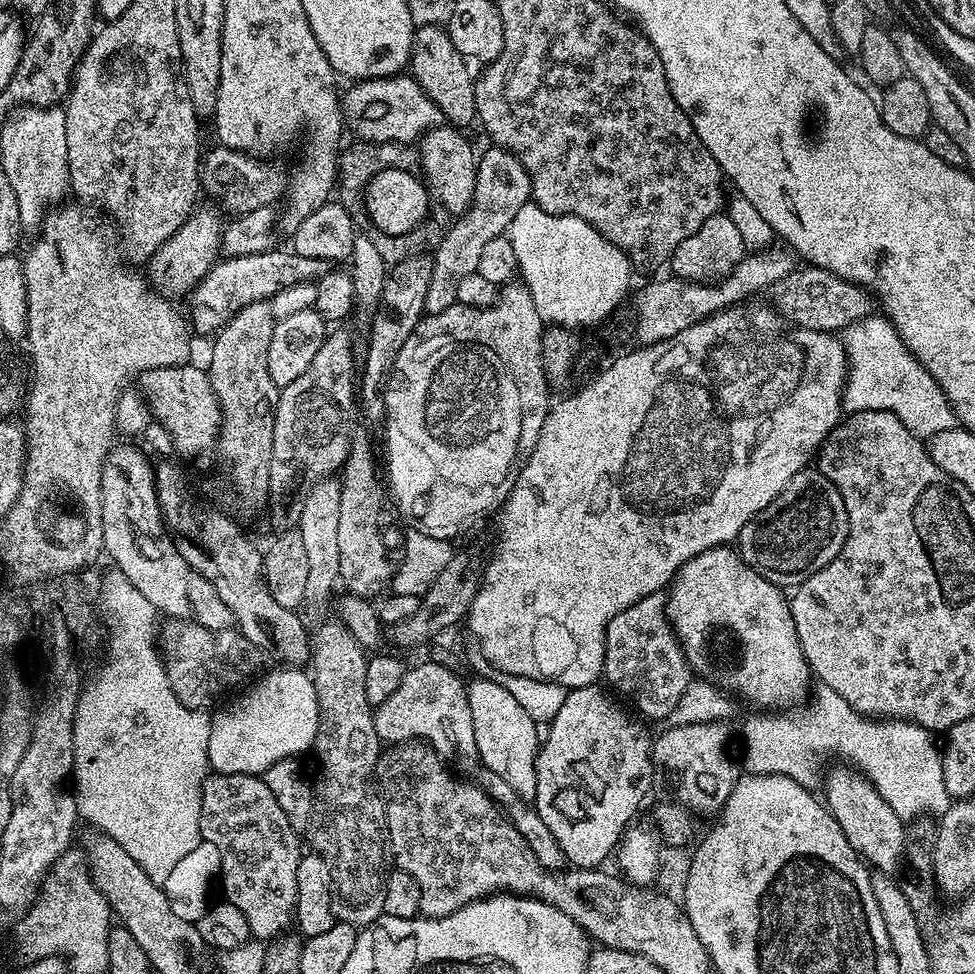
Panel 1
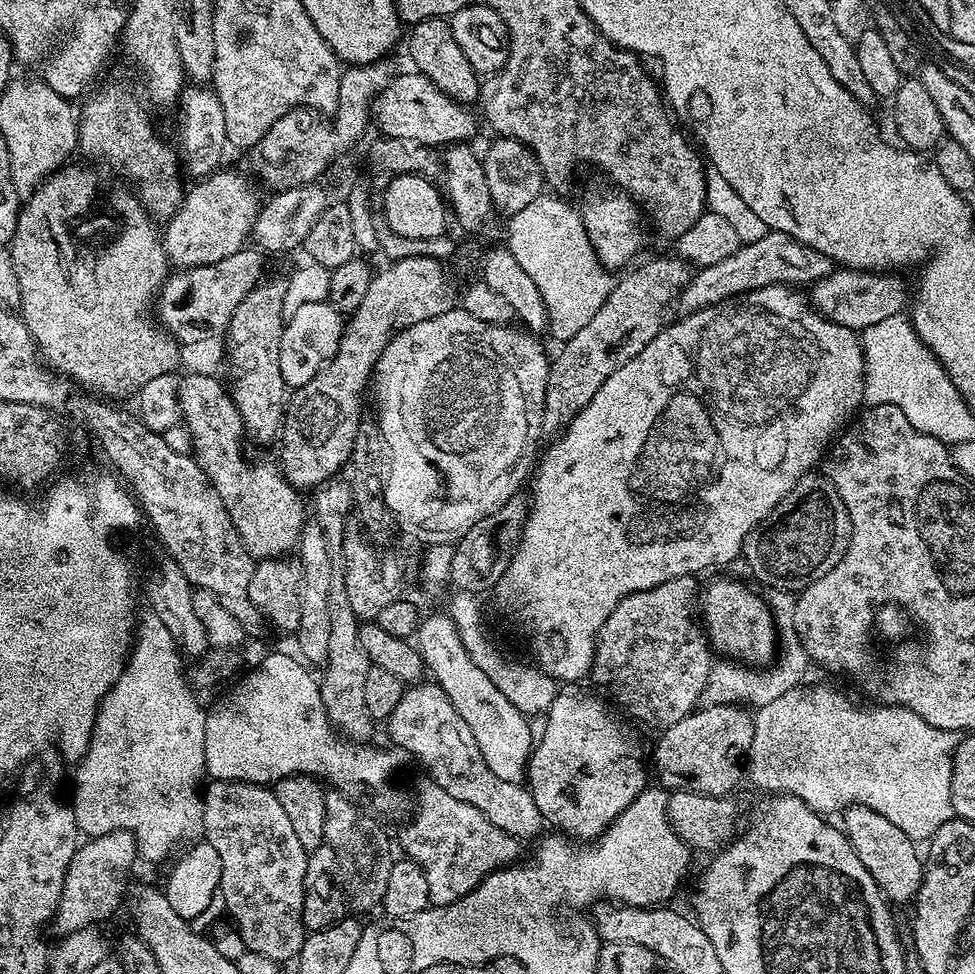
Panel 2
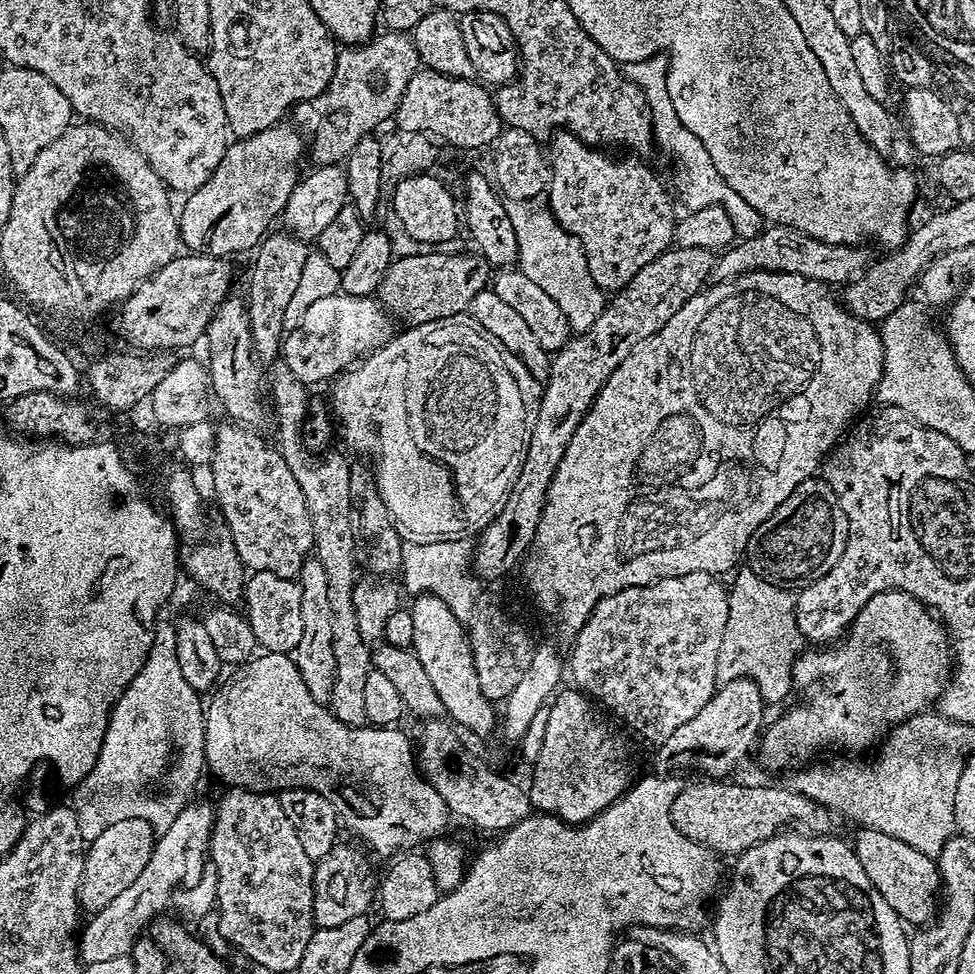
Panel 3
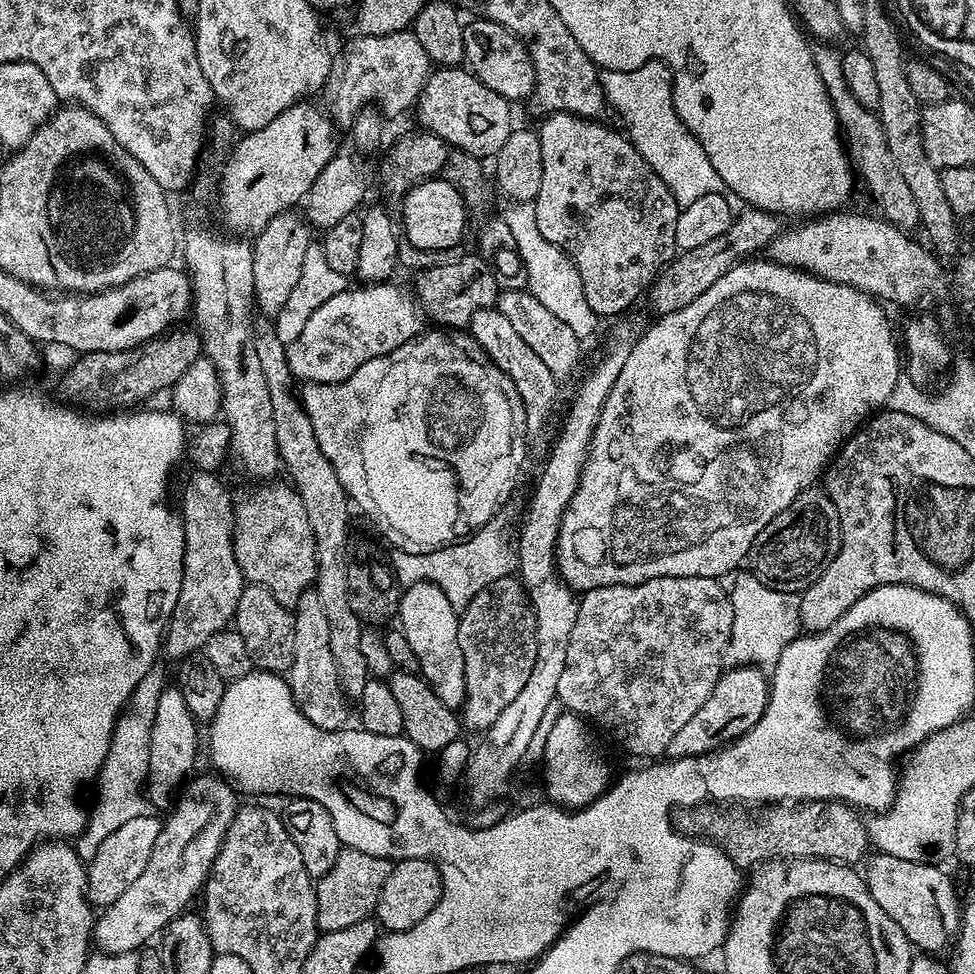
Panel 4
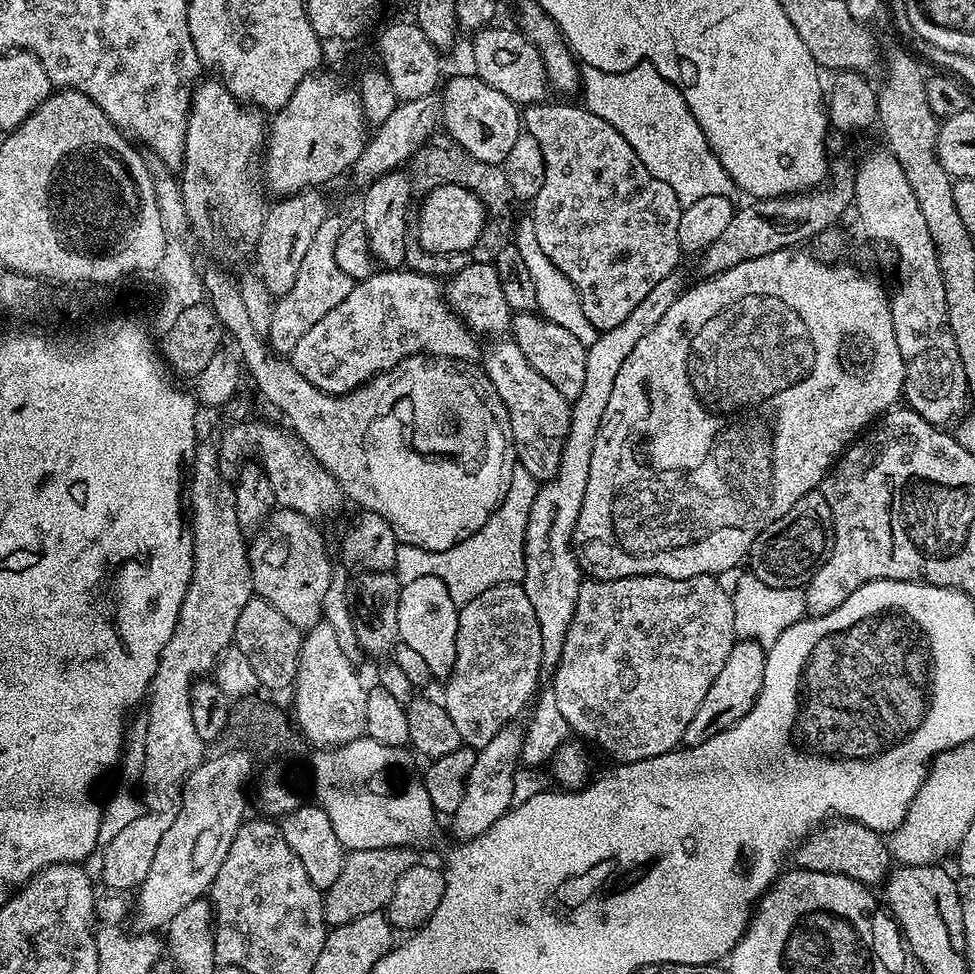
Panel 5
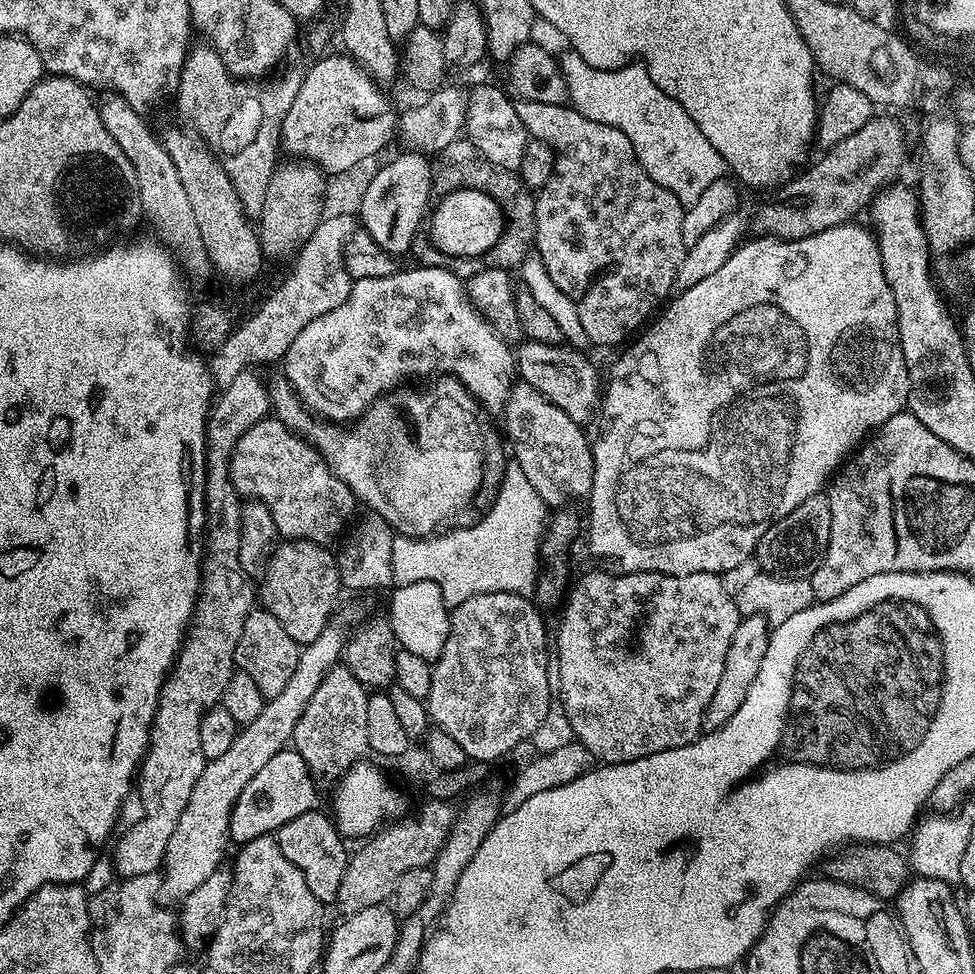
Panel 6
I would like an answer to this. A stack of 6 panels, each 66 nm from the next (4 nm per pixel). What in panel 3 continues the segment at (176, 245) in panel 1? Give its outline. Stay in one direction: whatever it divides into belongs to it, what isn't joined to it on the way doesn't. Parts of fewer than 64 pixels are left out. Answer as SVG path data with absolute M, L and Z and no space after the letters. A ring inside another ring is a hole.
M281 122L273 127L262 130L261 132L255 132L253 136L245 136L243 138L236 138L231 141L226 150L226 154L222 158L222 162L218 162L218 166L214 170L214 174L210 174L210 178L206 183L201 186L198 190L187 193L186 199L188 200L184 204L184 209L179 209L178 212L178 223L180 225L180 238L183 247L187 249L189 253L192 254L203 254L205 256L214 256L217 258L232 258L235 252L248 252L251 253L253 249L259 245L260 241L264 239L265 236L269 235L272 223L277 223L278 217L283 213L286 202L290 198L290 194L294 190L298 179L298 171L296 172L296 163L300 160L300 155L305 155L306 144L300 141L301 133L297 131L295 127L287 128L287 123Z

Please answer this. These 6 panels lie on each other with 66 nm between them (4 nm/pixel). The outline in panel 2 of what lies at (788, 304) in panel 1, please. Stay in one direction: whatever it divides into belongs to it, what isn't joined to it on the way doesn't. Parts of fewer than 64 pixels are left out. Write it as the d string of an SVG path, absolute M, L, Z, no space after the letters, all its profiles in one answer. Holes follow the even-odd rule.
M841 267L811 285L810 304L819 315L825 316L830 322L851 328L853 332L860 334L877 322L901 315L905 311L910 300L910 288L904 285L900 276L903 275L859 272L857 268Z

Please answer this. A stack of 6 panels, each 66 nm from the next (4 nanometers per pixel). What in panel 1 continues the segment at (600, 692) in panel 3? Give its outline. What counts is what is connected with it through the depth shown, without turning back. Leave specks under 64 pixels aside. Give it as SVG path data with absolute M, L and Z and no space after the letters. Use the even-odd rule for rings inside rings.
M663 591L634 602L634 606L622 610L622 614L618 614L608 623L602 676L618 691L625 692L632 699L631 707L641 717L668 718L679 706L683 692L694 680L694 673L684 656L684 647L668 621L666 596Z

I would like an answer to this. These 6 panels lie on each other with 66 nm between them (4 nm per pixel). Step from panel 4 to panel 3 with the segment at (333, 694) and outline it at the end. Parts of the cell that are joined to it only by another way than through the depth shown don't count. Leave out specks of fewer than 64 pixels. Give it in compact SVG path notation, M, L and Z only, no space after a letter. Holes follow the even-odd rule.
M314 558L305 560L298 577L302 606L302 638L294 653L296 669L306 690L319 702L327 701L334 686L334 648L330 638L330 606L326 603L326 572Z

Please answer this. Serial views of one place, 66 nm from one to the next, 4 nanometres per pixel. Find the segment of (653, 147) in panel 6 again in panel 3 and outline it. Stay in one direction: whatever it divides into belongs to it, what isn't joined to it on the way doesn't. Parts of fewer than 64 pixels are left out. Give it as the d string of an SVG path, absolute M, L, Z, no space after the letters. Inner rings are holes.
M657 54L639 60L631 65L626 72L627 79L637 84L648 103L648 109L652 115L652 135L655 147L660 147L668 156L676 159L676 176L680 179L680 200L685 204L688 212L702 210L706 206L718 206L726 210L730 218L730 226L734 226L737 237L740 240L749 240L760 235L762 231L762 218L750 202L745 202L739 194L734 194L730 186L726 186L726 178L714 170L714 162L710 162L710 154L706 154L706 146L682 126L682 118L674 111L674 102L670 102L670 90L668 89L668 58L663 54Z

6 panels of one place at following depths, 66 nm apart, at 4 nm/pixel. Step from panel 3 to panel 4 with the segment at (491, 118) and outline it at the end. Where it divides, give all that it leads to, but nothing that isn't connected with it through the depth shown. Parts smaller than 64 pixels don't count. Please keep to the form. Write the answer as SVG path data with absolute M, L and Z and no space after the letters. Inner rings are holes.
M440 66L429 71L428 82L424 86L423 92L417 97L414 105L416 120L423 131L430 132L442 139L453 148L460 148L466 154L477 158L495 157L498 150L506 143L506 138L514 131L512 124L513 105L506 98L494 94L485 84L479 80L467 67L464 66Z

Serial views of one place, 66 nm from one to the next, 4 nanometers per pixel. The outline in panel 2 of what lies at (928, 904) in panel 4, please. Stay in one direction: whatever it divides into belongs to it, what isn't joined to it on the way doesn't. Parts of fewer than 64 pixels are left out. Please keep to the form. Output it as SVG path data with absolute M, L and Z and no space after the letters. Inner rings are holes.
M853 804L842 812L844 824L842 831L847 836L850 846L854 846L854 854L858 854L858 862L870 870L870 878L879 886L885 897L891 901L915 901L916 893L924 880L922 856L916 853L917 845L882 814L868 809L866 805Z

